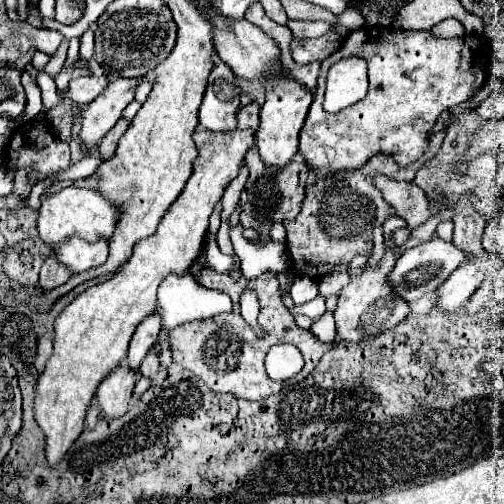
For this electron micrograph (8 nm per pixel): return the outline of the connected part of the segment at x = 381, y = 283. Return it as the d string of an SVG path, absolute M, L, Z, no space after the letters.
M385 235L385 255L381 257L379 263L363 267L359 273L351 275L351 283L341 289L337 297L337 307L335 307L335 323L337 323L337 333L345 341L361 341L363 337L375 337L383 333L389 327L395 327L399 321L403 321L409 315L409 303L403 301L401 297L395 295L393 287L389 285L387 277L393 271L399 255L393 251L395 241L393 235Z

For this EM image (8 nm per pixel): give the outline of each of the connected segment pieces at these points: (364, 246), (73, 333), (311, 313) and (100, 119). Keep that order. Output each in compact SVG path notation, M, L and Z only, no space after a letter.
M445 131L433 133L429 137L427 151L415 163L407 167L399 167L391 155L377 153L359 169L331 173L331 177L323 177L307 185L305 205L299 217L283 223L287 229L287 249L289 249L293 267L301 267L303 273L307 273L313 279L335 273L335 271L347 271L355 255L361 255L373 247L375 225L381 227L383 221L393 215L393 209L387 207L383 197L379 197L379 191L375 189L375 185L371 185L371 173L381 171L381 173L387 173L389 177L395 177L397 181L413 181L419 165L423 165L427 159L431 159L439 151L443 137L445 137Z
M251 103L251 105L241 107L237 111L237 127L231 133L211 133L211 131L203 131L199 127L193 133L193 141L199 151L197 159L193 161L193 173L191 173L189 181L185 183L181 195L175 199L175 203L163 215L159 229L153 233L153 237L143 239L135 245L129 261L109 281L103 281L103 283L79 293L63 309L63 313L55 319L53 353L51 353L49 361L45 363L45 369L43 369L39 385L37 385L37 397L35 397L35 419L47 437L45 455L47 455L47 463L51 467L55 467L63 459L63 455L69 451L69 447L75 443L75 439L83 431L87 407L99 387L99 381L103 381L103 377L107 377L107 373L111 369L115 369L115 365L121 365L125 361L127 347L131 341L131 333L135 331L135 325L139 325L139 321L143 321L143 317L147 317L147 313L153 313L157 309L157 289L159 289L161 281L169 273L179 273L179 275L187 273L191 263L195 261L195 257L199 257L213 207L221 199L225 185L237 177L247 149L255 143L253 135L257 131L257 127L259 127L259 105L257 103Z
M317 295L313 301L309 301L309 303L303 305L294 305L289 311L292 315L307 315L307 317L310 317L313 321L317 321L321 315L323 315L325 305L323 305L323 301L321 301L321 295Z
M115 79L83 109L81 115L81 141L87 155L93 155L103 135L115 125L123 109L133 101L139 79Z

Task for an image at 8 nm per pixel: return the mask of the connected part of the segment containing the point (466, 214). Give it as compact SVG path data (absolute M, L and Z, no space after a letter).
M465 193L459 197L459 201L453 205L455 217L455 231L453 231L453 243L459 249L465 249L469 253L469 257L479 257L485 253L485 249L481 247L481 237L483 237L483 229L485 229L485 215L479 213L473 203L471 203L471 193Z

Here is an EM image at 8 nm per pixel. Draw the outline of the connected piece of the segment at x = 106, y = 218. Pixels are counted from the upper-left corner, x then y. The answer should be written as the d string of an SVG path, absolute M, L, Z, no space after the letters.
M71 185L53 195L41 197L37 233L51 247L61 245L69 237L81 237L81 239L93 243L99 239L109 239L111 231L115 227L115 221L117 221L117 209L105 197L101 197L101 193Z

